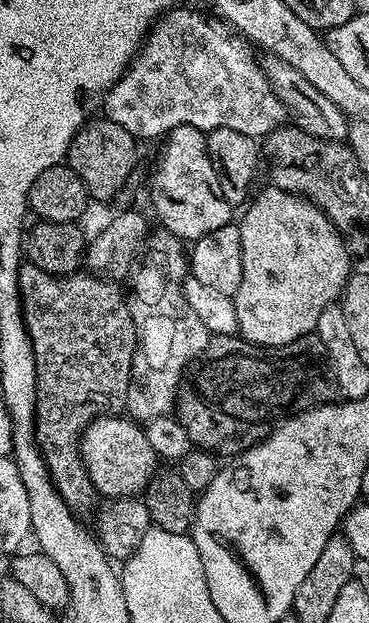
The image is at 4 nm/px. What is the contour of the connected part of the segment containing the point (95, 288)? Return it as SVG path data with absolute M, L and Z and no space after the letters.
M30 264L19 271L19 299L23 305L23 323L35 353L35 442L51 475L51 483L72 508L87 506L96 497L79 454L79 435L95 418L111 416L124 409L131 365L135 355L137 331L131 319L128 299L114 281L90 272L56 276L41 272Z

